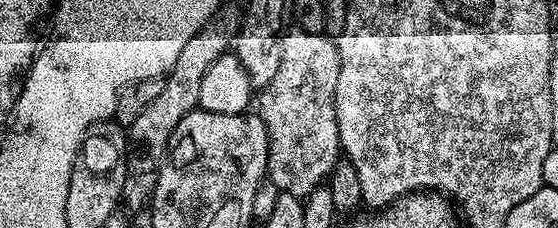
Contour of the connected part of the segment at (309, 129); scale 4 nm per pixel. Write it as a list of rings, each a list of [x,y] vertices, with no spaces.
[[[300,28],[286,29],[281,39],[281,63],[271,84],[267,84],[260,91],[255,110],[263,120],[269,137],[268,181],[273,182],[282,195],[294,194],[294,199],[304,200],[316,186],[322,185],[330,177],[339,161],[341,137],[335,116],[335,84],[339,84],[339,48],[336,41],[325,33],[316,34]]]

